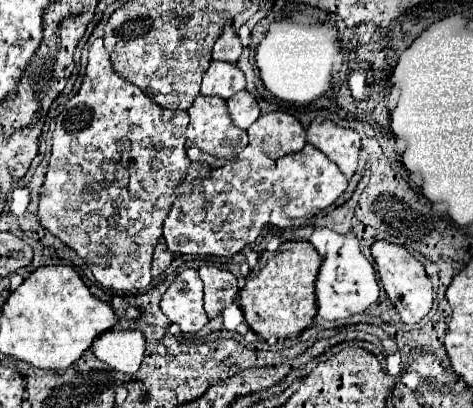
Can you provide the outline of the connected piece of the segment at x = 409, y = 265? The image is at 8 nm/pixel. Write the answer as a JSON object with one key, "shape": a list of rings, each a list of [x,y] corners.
{"shape":[[[378,240],[372,244],[372,256],[378,266],[378,274],[382,280],[382,286],[392,300],[394,308],[400,312],[400,318],[404,324],[418,324],[432,308],[434,296],[432,296],[432,282],[424,272],[424,266],[420,260],[416,260],[406,248],[398,244],[390,244],[384,240]]]}

